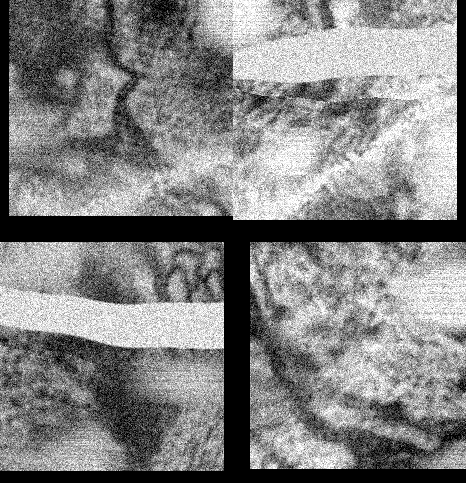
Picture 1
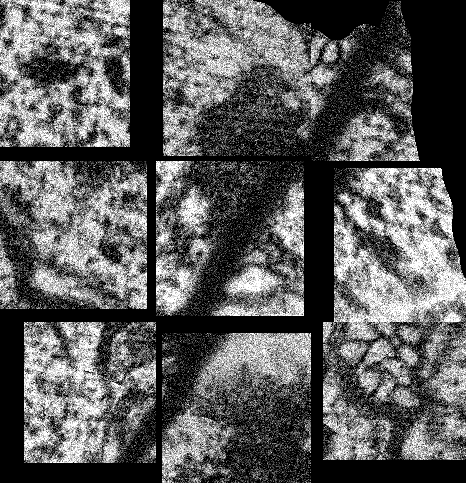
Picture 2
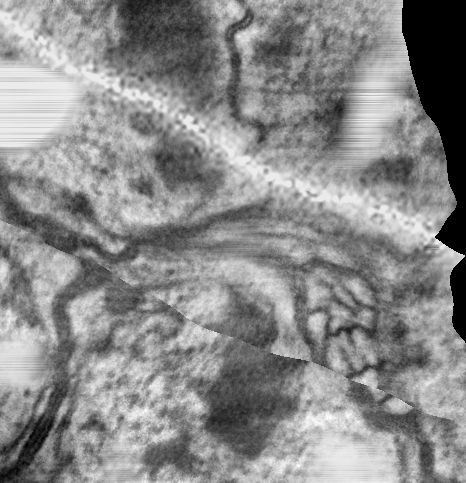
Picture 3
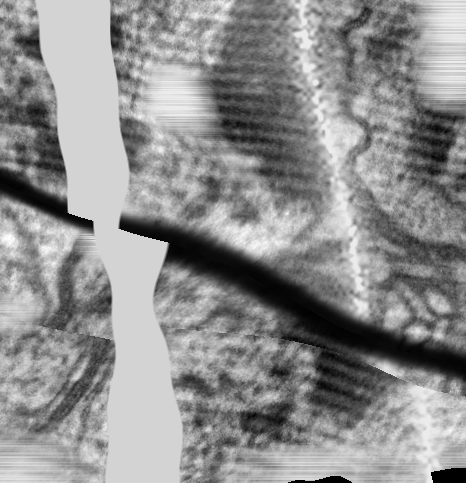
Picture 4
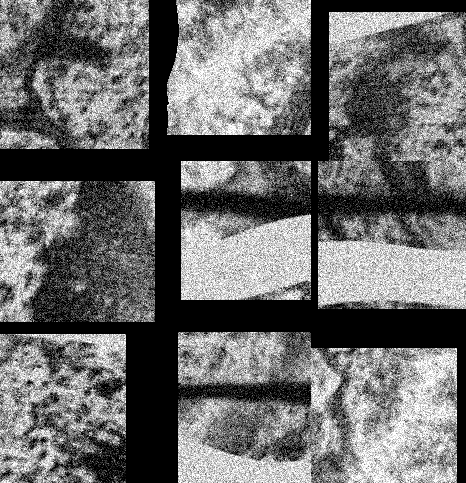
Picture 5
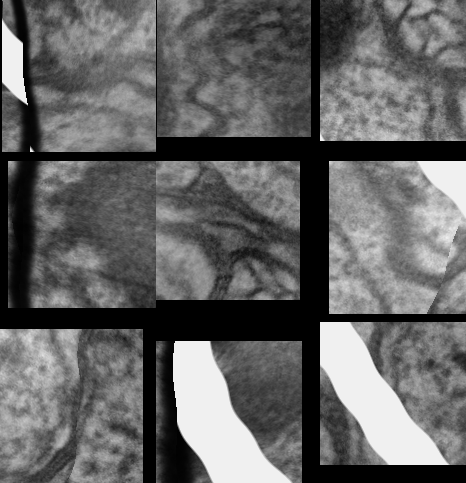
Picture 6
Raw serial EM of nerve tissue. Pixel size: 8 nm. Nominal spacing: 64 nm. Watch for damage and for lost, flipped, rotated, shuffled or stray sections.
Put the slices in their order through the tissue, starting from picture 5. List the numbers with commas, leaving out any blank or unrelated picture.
5, 1, 3, 4, 6, 2

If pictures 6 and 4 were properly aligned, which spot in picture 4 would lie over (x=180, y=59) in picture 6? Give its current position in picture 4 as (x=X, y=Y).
(x=344, y=64)

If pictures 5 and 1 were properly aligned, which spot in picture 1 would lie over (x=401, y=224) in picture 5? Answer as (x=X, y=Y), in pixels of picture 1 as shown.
(x=273, y=456)

